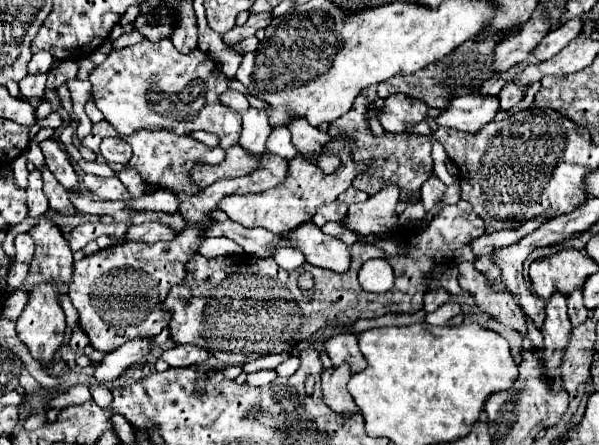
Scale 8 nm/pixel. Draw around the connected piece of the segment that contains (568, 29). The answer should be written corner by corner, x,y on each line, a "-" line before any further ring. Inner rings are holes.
575,17
567,23
563,23
561,27
557,29
551,29
547,33
547,37
535,47
535,57
539,61
547,61
551,59
553,55
557,55
571,39
575,39
579,33
581,33
581,25
583,25
583,17

